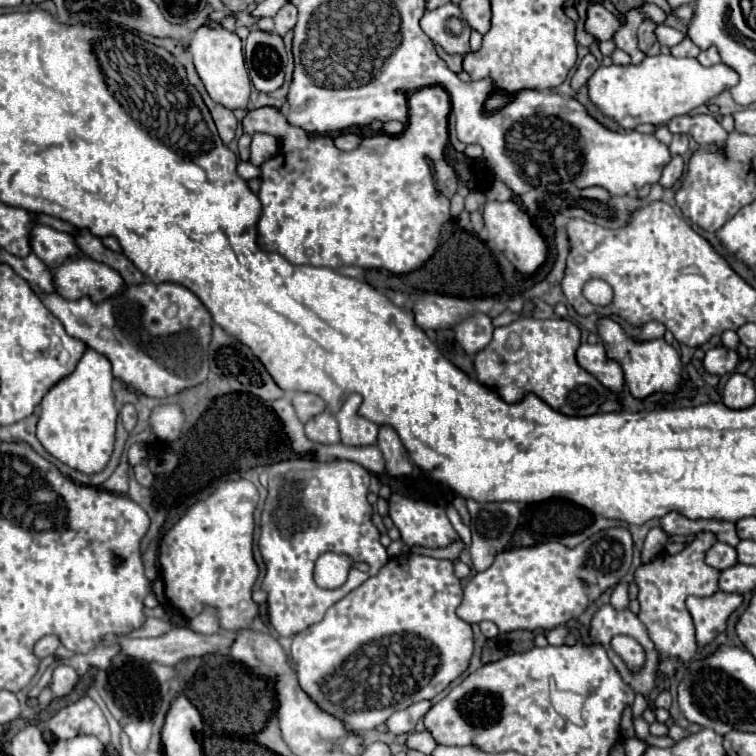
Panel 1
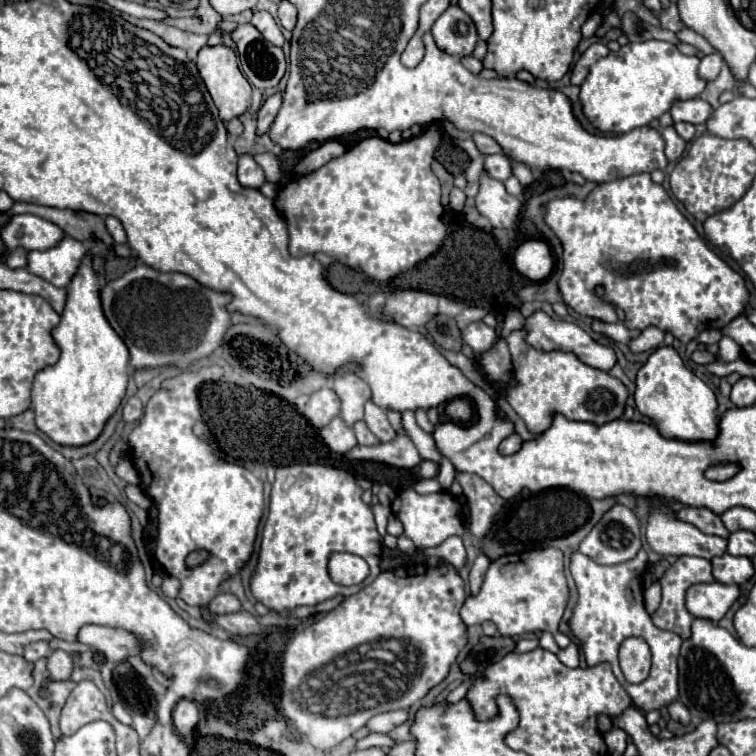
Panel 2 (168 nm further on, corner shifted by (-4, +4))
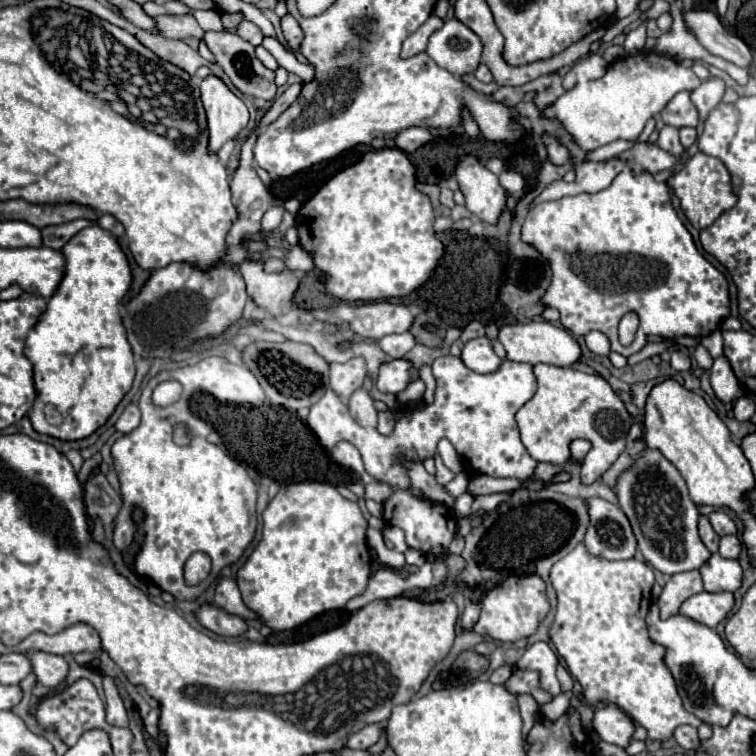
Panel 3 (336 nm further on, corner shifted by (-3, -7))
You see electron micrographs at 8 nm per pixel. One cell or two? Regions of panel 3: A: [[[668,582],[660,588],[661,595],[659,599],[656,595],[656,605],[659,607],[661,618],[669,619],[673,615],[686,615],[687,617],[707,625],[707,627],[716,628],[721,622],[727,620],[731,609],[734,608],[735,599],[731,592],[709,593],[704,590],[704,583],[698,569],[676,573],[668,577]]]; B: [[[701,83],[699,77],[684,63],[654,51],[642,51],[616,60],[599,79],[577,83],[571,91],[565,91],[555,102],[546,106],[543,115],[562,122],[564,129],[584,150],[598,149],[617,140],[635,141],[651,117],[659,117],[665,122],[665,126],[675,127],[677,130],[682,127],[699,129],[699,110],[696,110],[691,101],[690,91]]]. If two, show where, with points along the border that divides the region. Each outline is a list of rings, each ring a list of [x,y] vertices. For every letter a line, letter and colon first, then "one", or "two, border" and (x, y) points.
A: two, border (703, 589), (701, 592), (692, 594), (680, 606), (678, 609), (679, 613)
B: two, border (689, 92), (681, 90), (660, 111), (659, 116)

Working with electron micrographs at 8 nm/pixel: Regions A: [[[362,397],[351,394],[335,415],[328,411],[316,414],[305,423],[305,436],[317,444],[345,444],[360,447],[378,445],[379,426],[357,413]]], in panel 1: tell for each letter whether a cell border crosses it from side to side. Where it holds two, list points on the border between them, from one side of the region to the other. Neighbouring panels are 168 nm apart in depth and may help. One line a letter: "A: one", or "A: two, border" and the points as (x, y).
A: two, border (335, 415), (339, 429), (341, 442)

